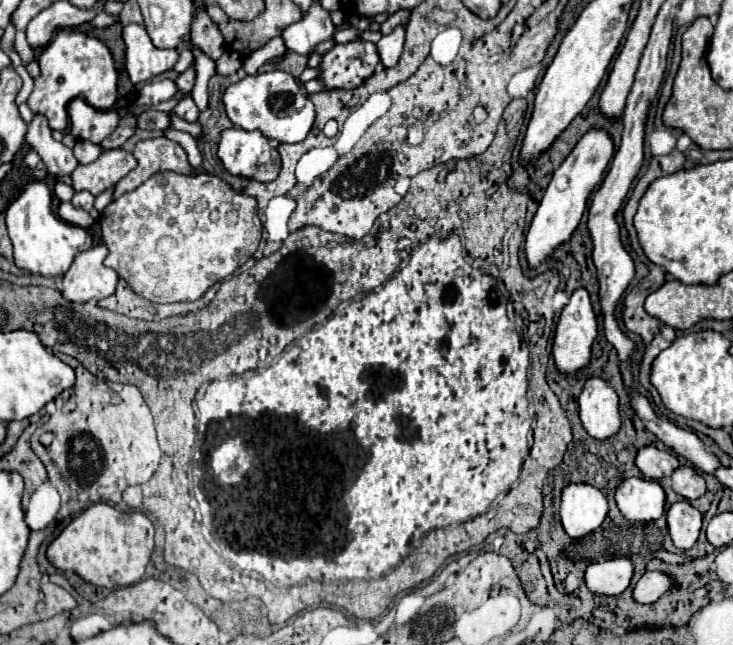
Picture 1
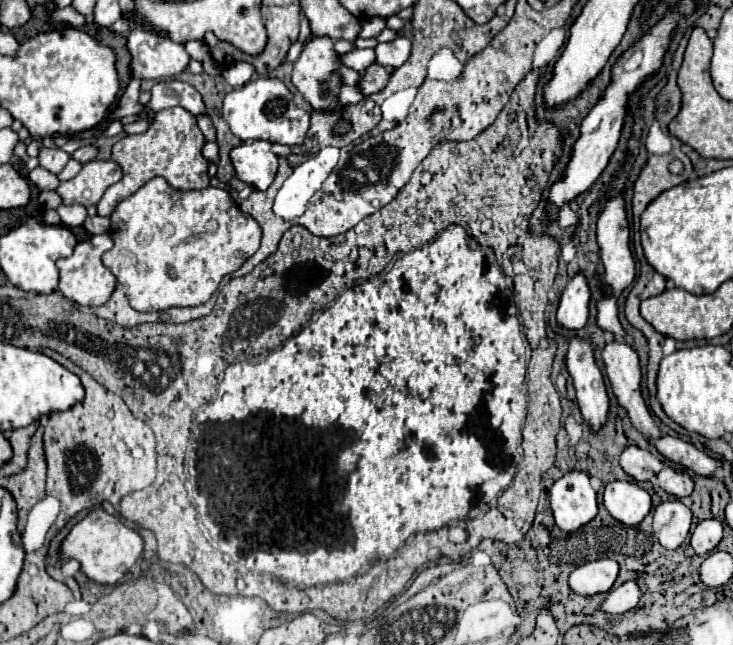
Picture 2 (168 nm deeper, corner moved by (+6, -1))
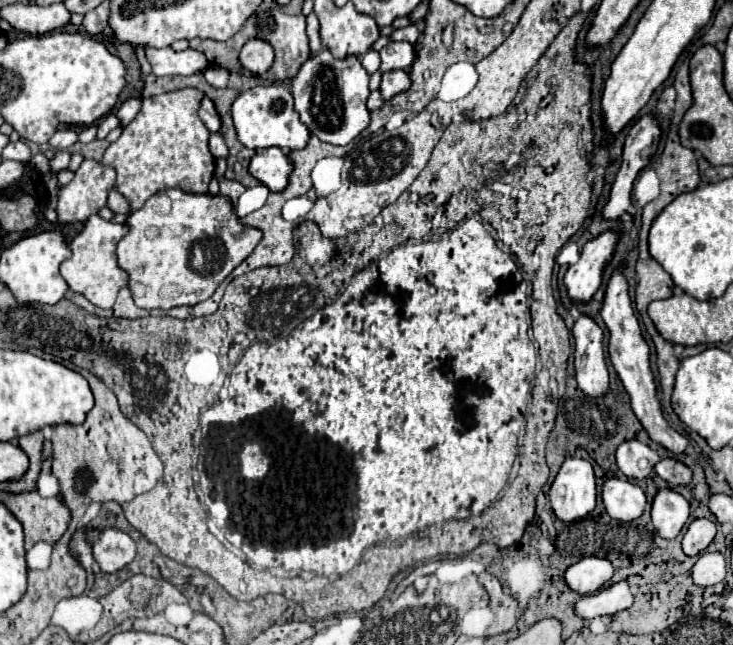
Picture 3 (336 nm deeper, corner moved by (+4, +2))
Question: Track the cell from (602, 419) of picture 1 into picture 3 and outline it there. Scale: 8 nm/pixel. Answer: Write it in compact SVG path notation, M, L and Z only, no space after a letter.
M581 313L573 325L573 339L579 389L589 397L601 397L609 387L609 373L603 353L603 331L589 315Z

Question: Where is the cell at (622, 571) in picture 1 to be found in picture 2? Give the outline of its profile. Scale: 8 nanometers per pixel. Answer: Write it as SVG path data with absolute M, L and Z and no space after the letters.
M611 558L595 560L589 564L583 564L573 570L569 576L569 586L579 596L595 596L595 594L607 594L617 580L619 564Z

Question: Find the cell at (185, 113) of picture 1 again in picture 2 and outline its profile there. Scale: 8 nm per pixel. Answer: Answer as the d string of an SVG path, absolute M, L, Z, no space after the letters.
M175 106L175 108L167 108L167 110L157 112L155 120L151 122L151 126L145 134L127 135L127 138L119 140L113 146L111 160L123 168L123 178L103 194L103 198L97 204L97 214L111 216L113 208L121 200L135 194L147 180L151 180L155 176L163 176L177 190L207 188L209 186L207 160L201 156L203 142L205 142L205 138L197 126L195 116L189 110Z

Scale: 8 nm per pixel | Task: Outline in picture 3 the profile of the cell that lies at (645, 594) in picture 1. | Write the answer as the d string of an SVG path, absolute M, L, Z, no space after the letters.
M625 581L609 585L607 589L601 589L597 595L585 595L581 597L573 611L581 619L593 619L601 615L615 615L623 609L629 609L633 603L633 595L629 591L629 585Z

